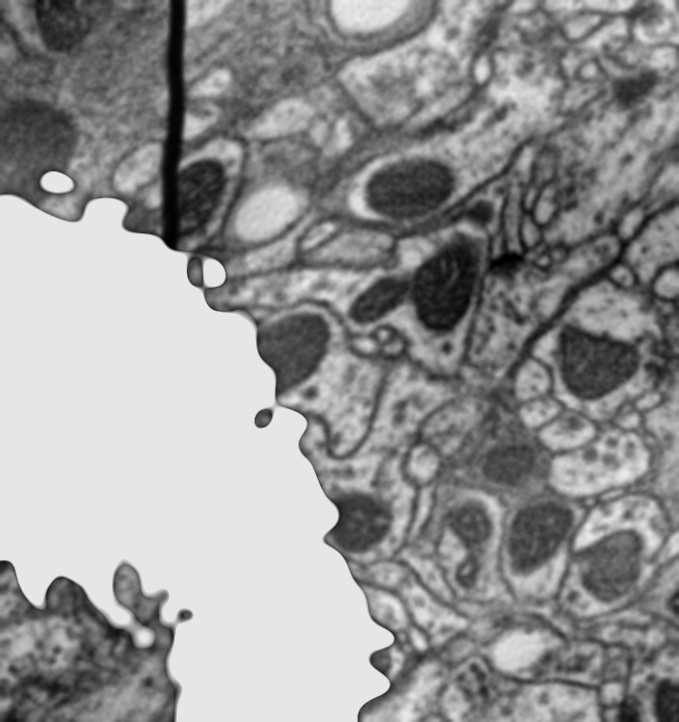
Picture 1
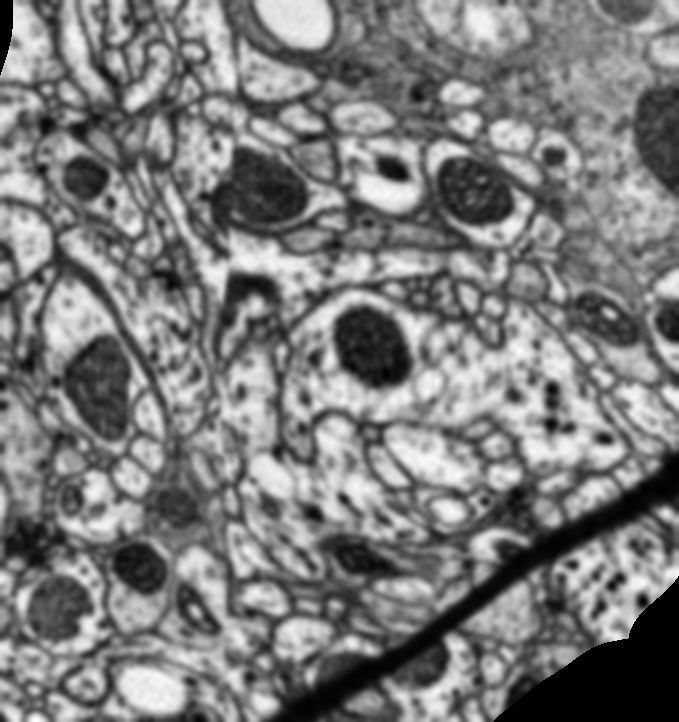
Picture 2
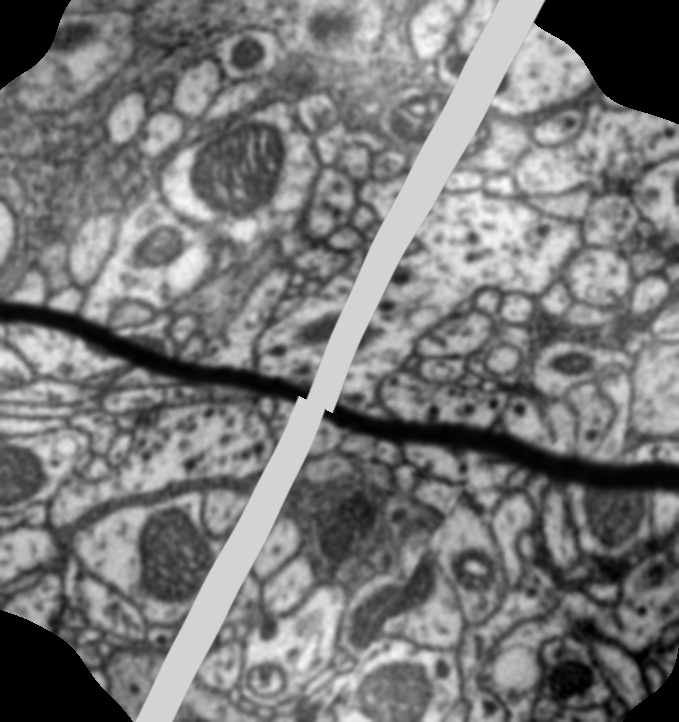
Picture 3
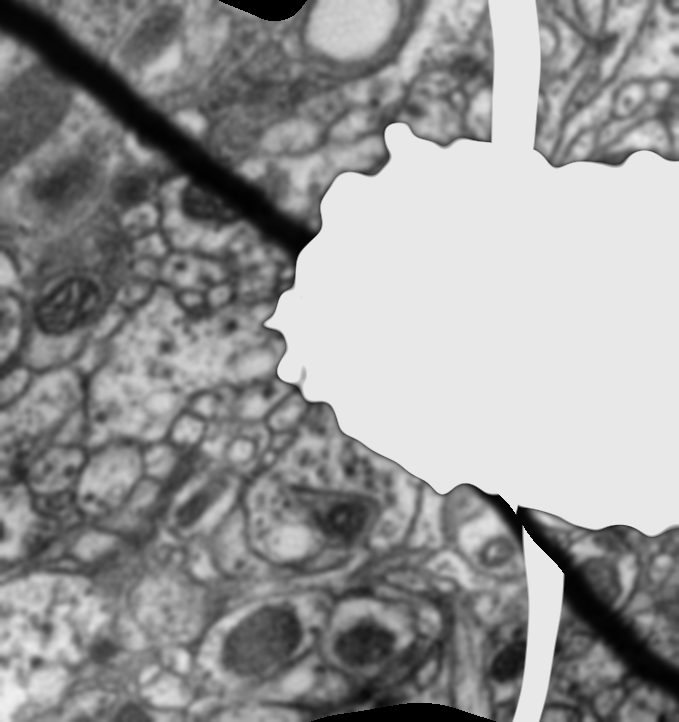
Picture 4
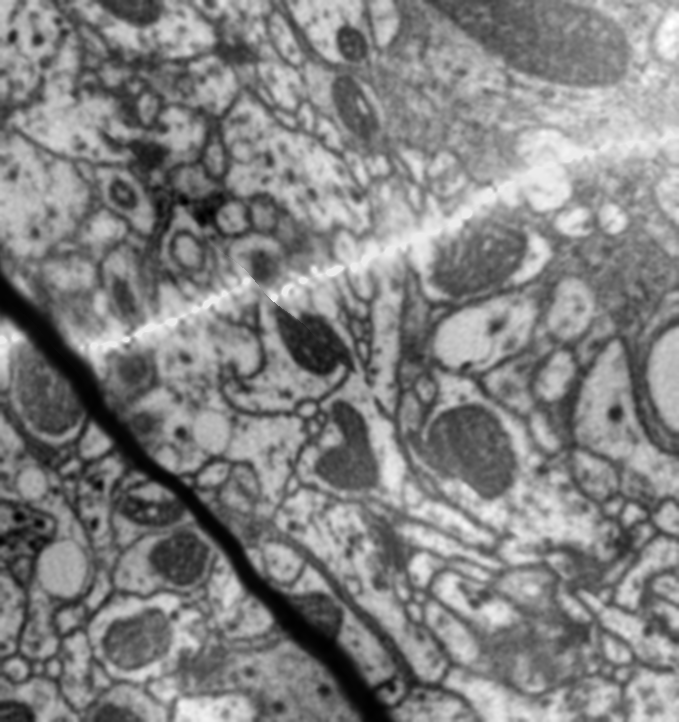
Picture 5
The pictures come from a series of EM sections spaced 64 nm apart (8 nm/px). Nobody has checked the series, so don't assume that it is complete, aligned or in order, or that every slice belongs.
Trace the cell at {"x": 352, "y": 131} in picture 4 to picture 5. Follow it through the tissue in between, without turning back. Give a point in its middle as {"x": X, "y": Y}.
{"x": 554, "y": 377}

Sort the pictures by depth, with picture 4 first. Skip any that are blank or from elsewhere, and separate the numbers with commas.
4, 3, 2, 5, 1

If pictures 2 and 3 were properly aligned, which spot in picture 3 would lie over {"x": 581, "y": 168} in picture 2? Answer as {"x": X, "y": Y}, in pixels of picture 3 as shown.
{"x": 276, "y": 32}

